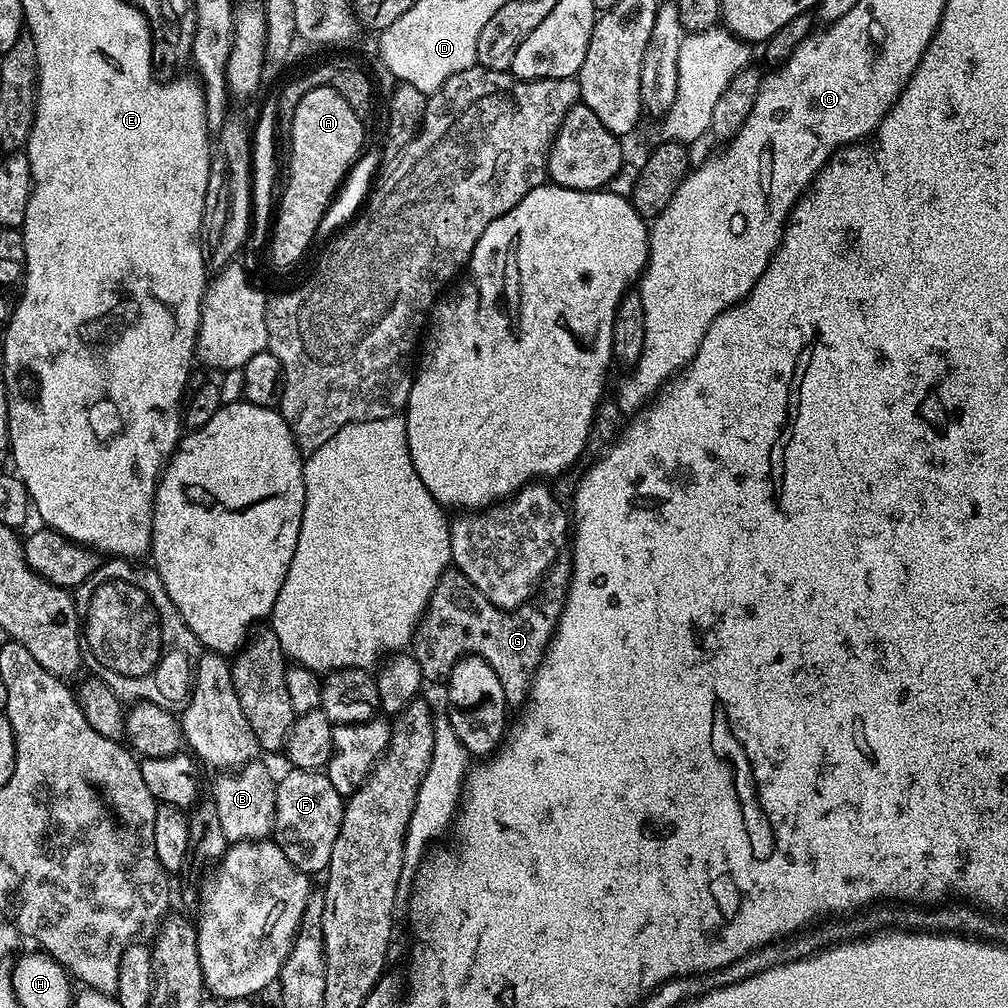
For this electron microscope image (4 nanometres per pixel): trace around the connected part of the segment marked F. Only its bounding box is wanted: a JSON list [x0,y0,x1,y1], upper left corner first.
[274,768,345,874]

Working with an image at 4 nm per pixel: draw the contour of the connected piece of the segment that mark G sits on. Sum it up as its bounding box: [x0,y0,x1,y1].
[410,554,572,705]

